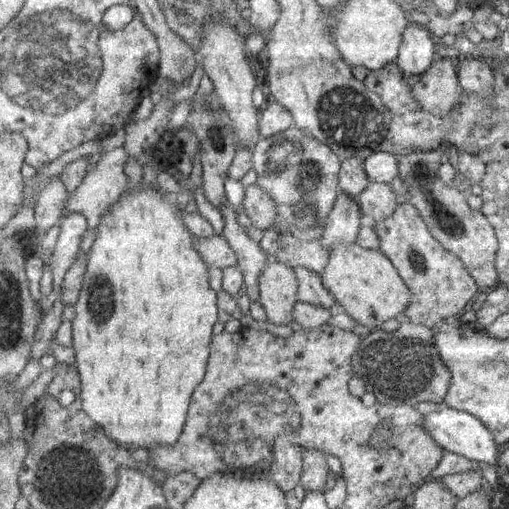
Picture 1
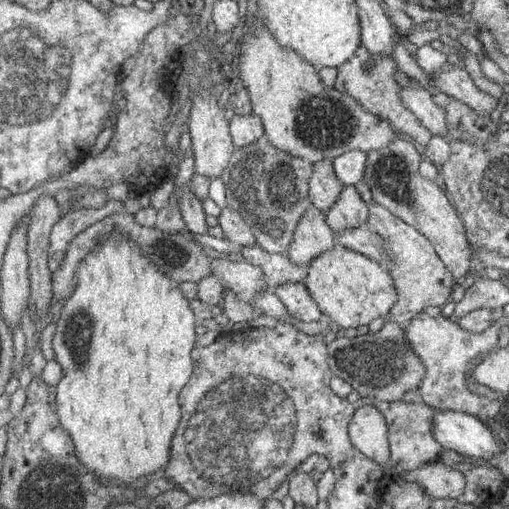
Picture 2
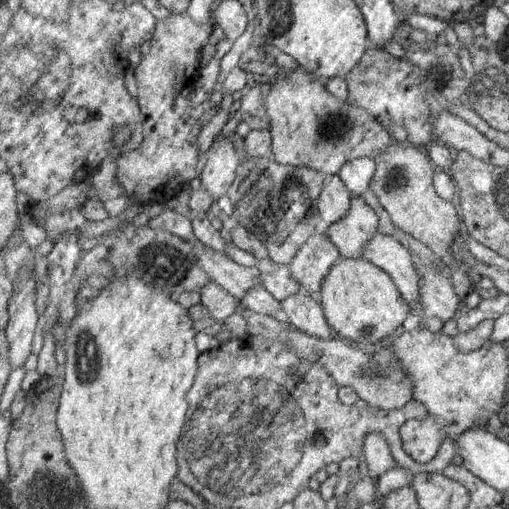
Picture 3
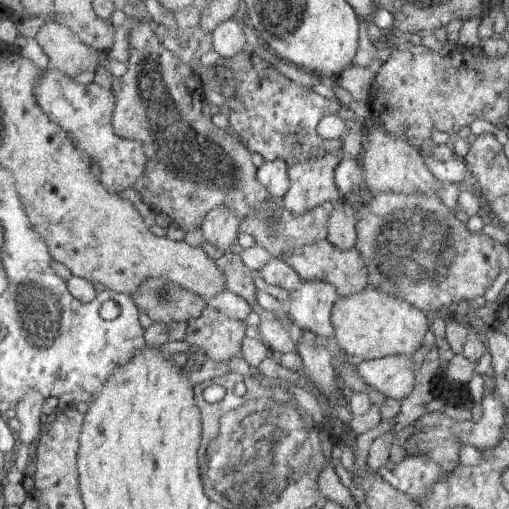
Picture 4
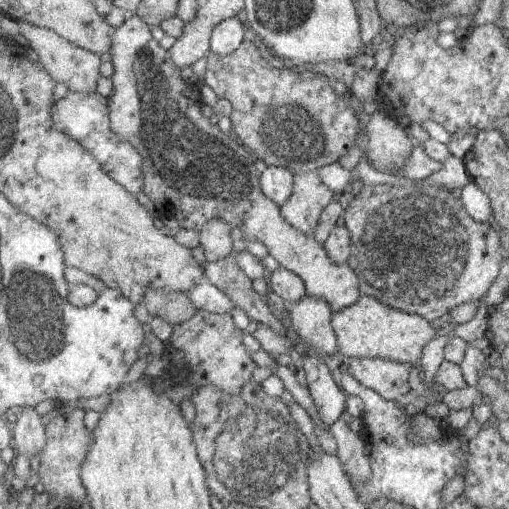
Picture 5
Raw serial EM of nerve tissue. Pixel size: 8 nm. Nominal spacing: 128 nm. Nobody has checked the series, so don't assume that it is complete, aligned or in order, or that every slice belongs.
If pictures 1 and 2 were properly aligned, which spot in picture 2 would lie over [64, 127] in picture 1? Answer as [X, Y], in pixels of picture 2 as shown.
[35, 140]

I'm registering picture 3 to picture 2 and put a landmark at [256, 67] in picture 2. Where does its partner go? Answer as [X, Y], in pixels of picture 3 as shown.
[269, 71]

